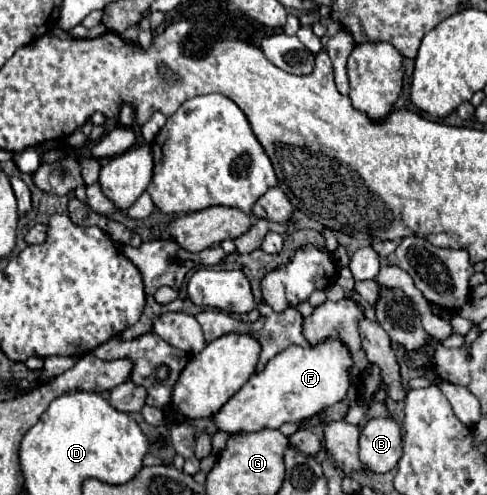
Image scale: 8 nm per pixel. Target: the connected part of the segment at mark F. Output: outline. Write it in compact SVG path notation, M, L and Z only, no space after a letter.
M327 337L321 343L309 345L307 349L301 345L289 345L285 351L281 351L279 355L275 355L263 371L255 373L215 415L215 425L221 431L227 433L251 433L251 431L259 431L259 429L279 429L283 423L287 421L303 421L309 419L313 415L317 415L319 411L333 407L335 403L341 403L343 399L347 399L347 391L349 385L353 381L353 359L349 353L349 347L339 339L339 337Z

